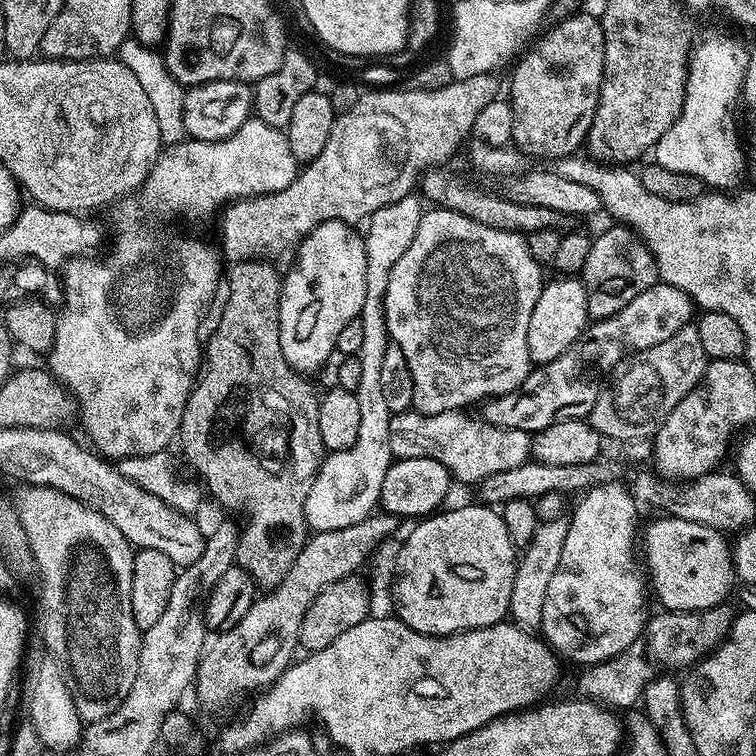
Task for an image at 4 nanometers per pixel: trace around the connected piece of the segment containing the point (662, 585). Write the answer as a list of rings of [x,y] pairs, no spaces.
[[[661,515],[661,520],[652,520],[648,525],[643,525],[642,536],[644,532],[644,560],[648,563],[648,572],[646,568],[646,576],[650,581],[650,588],[656,591],[656,596],[660,599],[659,607],[669,612],[701,612],[707,608],[713,608],[719,604],[725,603],[729,598],[728,595],[733,595],[735,576],[733,574],[732,566],[732,549],[729,541],[726,539],[725,533],[720,532],[718,529],[712,529],[710,526],[702,525],[699,522],[683,521],[682,518],[672,517],[670,515]]]

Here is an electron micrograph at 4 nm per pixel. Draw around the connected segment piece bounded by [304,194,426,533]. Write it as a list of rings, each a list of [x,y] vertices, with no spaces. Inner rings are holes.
[[[413,194],[398,198],[398,202],[390,202],[390,206],[382,206],[382,210],[375,212],[366,221],[368,232],[363,233],[366,288],[358,317],[362,322],[362,350],[358,353],[362,362],[362,375],[355,392],[362,410],[362,426],[358,442],[341,452],[328,452],[321,459],[316,475],[312,477],[312,485],[304,503],[304,517],[313,533],[354,526],[375,513],[380,503],[382,478],[386,478],[386,470],[394,459],[390,450],[390,422],[394,414],[390,406],[386,406],[386,398],[382,394],[382,361],[390,342],[384,318],[384,295],[390,282],[390,270],[394,270],[394,262],[406,254],[406,246],[414,242],[414,234],[418,234],[418,222],[422,222],[425,211],[421,197]]]

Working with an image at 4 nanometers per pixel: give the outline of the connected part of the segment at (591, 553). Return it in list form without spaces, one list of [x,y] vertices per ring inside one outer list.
[[[622,482],[600,485],[597,488],[585,491],[577,500],[580,501],[577,502],[576,509],[573,512],[571,509],[570,512],[566,546],[562,546],[560,569],[554,574],[554,578],[550,578],[550,587],[546,589],[546,602],[542,605],[542,622],[540,623],[539,631],[542,633],[548,647],[560,657],[561,661],[568,662],[568,660],[573,660],[574,663],[580,664],[579,666],[591,666],[593,664],[601,664],[604,660],[614,659],[618,654],[626,651],[635,640],[640,639],[646,623],[646,611],[644,612],[644,588],[646,592],[646,580],[642,575],[641,569],[639,572],[636,569],[635,562],[632,561],[632,535],[635,532],[637,535],[638,532],[638,524],[636,528],[636,511],[638,511],[638,505],[631,494],[629,485],[627,483],[622,484]]]

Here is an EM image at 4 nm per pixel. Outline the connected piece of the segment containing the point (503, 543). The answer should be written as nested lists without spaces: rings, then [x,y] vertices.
[[[480,502],[475,503],[468,504],[465,508],[452,508],[449,512],[440,510],[427,518],[421,519],[417,529],[414,530],[414,534],[411,534],[410,538],[406,540],[401,553],[398,554],[395,583],[392,586],[392,593],[395,596],[395,615],[406,626],[410,626],[427,636],[452,636],[455,632],[478,630],[491,624],[501,623],[508,616],[510,590],[514,590],[514,578],[516,577],[518,549],[510,542],[510,534],[506,534],[506,522],[502,522],[499,511],[495,507],[485,506]]]

